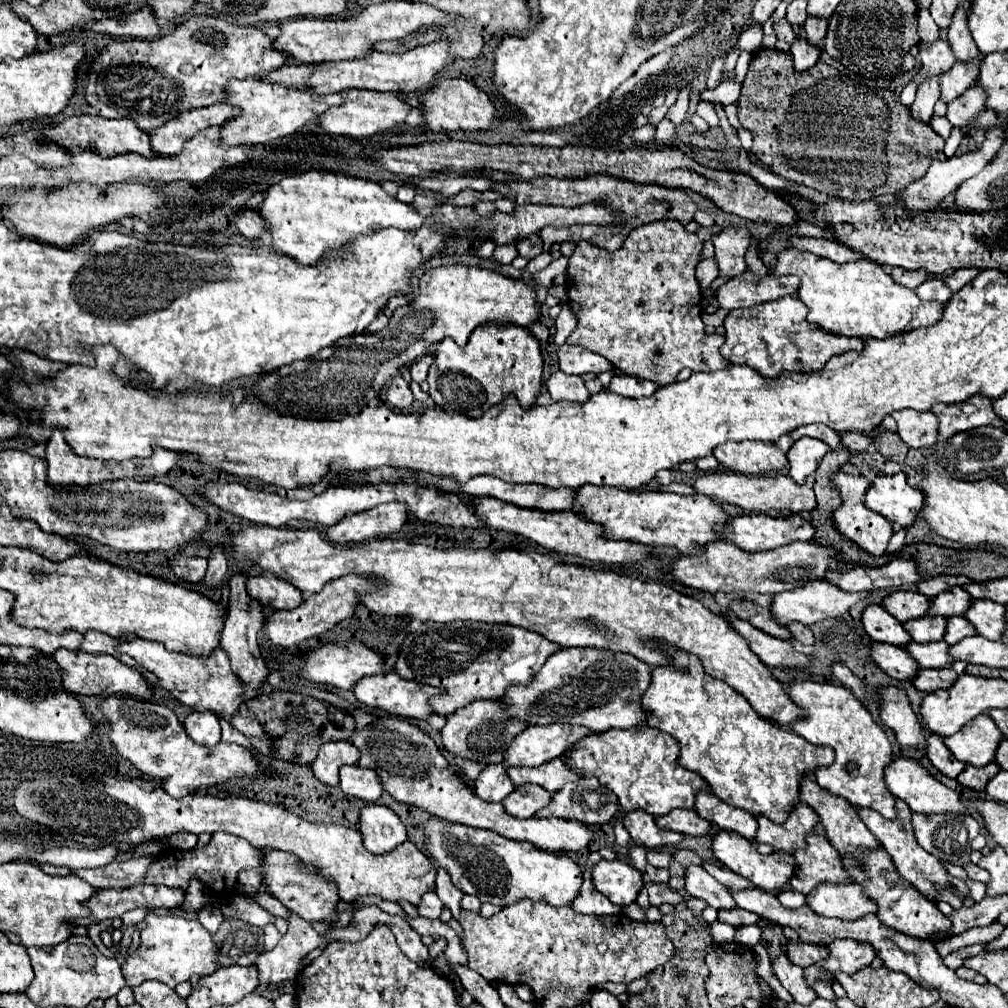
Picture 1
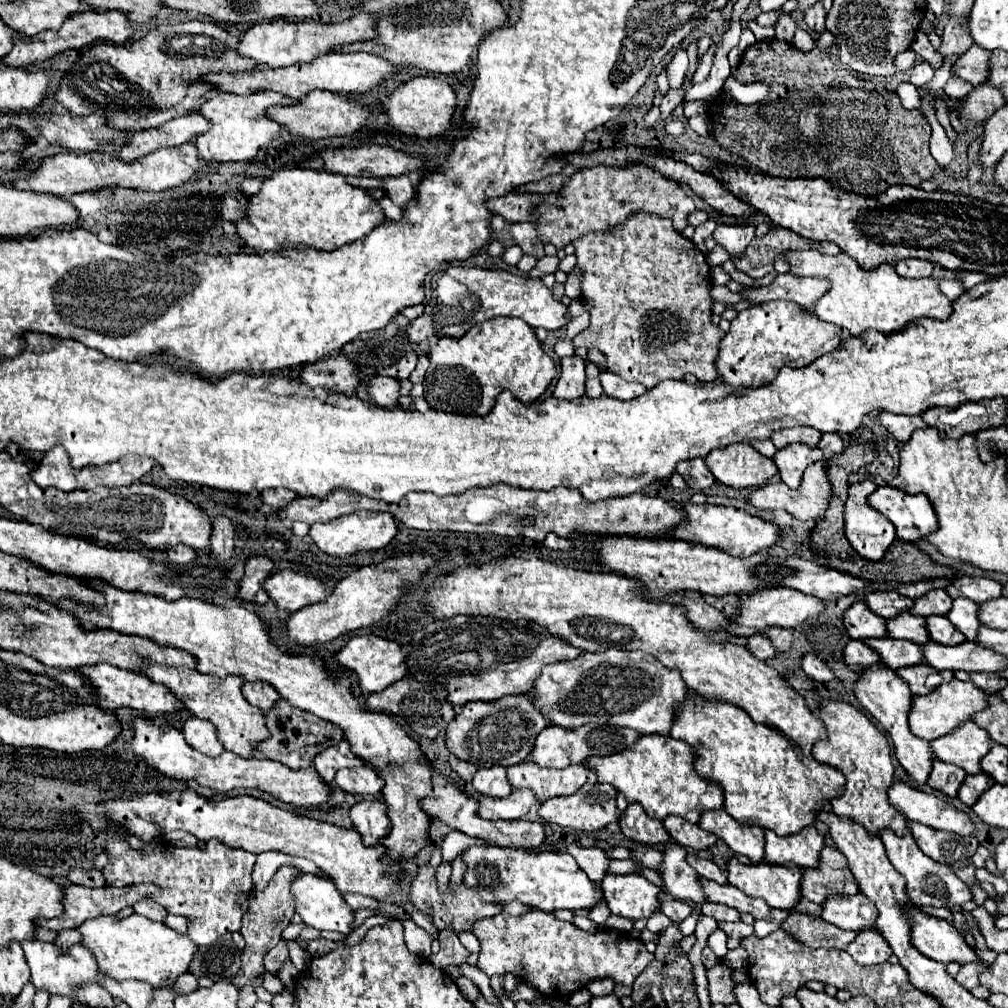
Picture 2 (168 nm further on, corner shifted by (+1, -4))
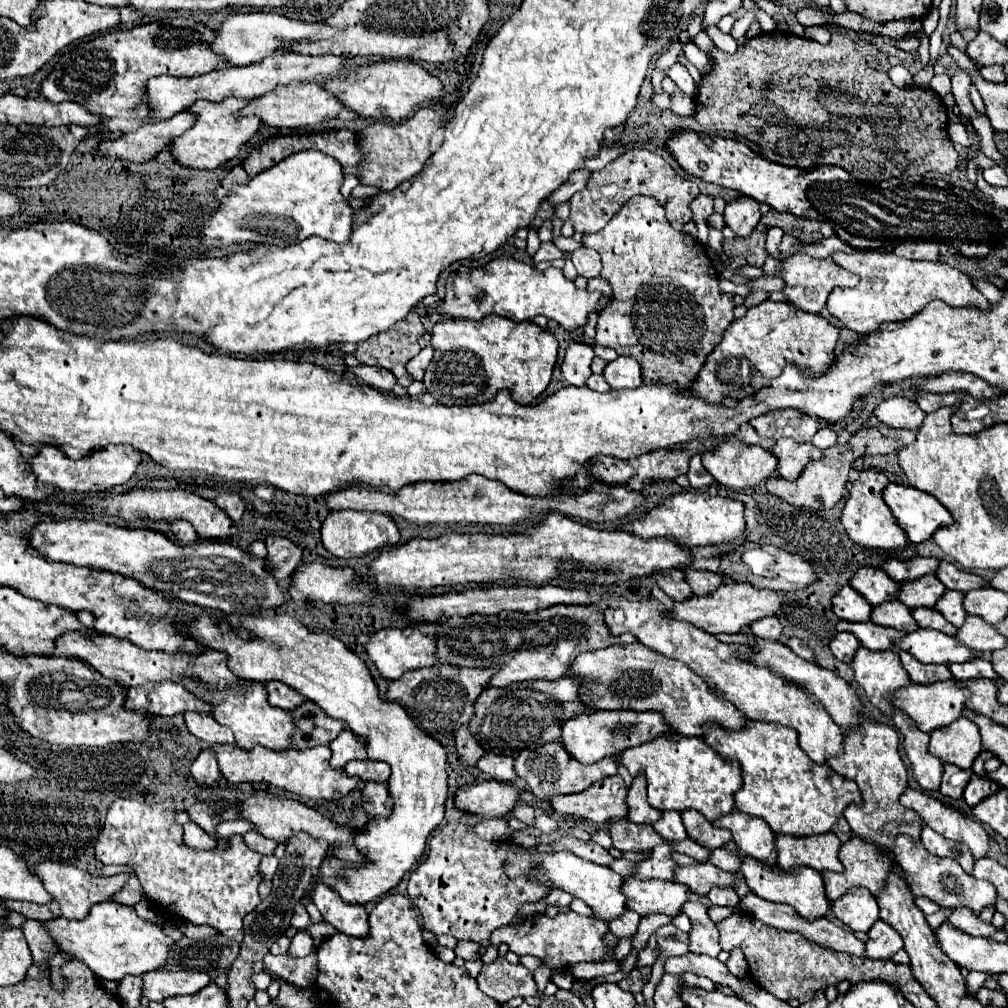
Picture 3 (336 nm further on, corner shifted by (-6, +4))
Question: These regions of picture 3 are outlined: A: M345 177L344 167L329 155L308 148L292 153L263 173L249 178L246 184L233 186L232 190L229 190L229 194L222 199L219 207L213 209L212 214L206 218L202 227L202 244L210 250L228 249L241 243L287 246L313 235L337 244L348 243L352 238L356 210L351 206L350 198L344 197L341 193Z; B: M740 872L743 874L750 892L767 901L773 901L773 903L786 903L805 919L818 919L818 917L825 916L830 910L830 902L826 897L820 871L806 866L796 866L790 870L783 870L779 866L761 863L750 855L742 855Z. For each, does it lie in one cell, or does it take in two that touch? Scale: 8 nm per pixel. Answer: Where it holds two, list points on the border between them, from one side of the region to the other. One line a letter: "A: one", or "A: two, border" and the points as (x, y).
A: one
B: one

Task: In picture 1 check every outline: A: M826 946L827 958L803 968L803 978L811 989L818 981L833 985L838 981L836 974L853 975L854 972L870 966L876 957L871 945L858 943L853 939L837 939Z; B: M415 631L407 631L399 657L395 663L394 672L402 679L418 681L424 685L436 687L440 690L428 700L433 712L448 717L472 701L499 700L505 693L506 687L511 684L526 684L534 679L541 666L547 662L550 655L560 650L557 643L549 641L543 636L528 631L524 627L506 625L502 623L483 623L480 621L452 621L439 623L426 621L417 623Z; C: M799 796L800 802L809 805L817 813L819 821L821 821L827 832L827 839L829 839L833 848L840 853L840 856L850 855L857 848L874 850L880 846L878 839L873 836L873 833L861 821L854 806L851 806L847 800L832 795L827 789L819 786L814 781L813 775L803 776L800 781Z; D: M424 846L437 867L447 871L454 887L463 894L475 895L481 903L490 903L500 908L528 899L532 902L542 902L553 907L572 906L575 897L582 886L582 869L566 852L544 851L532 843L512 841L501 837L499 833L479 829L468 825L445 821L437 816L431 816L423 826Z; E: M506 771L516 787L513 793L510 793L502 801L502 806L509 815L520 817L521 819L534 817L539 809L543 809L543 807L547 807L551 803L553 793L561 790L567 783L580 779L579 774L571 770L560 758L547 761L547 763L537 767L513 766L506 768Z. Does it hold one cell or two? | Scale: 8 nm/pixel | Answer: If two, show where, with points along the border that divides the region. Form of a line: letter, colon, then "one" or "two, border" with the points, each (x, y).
A: one
B: one
C: one
D: one
E: two, border (516, 786), (526, 783), (539, 784), (552, 794)

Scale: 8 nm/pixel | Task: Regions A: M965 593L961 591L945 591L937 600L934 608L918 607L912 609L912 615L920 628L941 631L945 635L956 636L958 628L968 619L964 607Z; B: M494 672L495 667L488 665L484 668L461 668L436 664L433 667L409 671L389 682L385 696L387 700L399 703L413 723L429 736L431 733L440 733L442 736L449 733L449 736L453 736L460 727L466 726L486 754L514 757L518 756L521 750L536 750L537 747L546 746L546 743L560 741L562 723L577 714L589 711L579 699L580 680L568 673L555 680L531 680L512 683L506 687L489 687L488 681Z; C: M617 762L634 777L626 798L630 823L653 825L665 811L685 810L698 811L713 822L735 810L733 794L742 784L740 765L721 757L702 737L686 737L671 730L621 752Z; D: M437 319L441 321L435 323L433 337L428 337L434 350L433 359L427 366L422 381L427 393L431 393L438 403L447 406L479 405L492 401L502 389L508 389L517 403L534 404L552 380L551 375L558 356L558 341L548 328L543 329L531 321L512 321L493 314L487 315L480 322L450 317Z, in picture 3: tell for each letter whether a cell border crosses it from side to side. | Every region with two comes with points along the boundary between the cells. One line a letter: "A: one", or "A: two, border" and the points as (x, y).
A: two, border (934, 608), (946, 618), (958, 627)
B: two, border (488, 686), (474, 700), (472, 717), (466, 723), (466, 726)
C: two, border (634, 778), (640, 773), (645, 778), (647, 800), (654, 808), (658, 808), (662, 812)
D: one

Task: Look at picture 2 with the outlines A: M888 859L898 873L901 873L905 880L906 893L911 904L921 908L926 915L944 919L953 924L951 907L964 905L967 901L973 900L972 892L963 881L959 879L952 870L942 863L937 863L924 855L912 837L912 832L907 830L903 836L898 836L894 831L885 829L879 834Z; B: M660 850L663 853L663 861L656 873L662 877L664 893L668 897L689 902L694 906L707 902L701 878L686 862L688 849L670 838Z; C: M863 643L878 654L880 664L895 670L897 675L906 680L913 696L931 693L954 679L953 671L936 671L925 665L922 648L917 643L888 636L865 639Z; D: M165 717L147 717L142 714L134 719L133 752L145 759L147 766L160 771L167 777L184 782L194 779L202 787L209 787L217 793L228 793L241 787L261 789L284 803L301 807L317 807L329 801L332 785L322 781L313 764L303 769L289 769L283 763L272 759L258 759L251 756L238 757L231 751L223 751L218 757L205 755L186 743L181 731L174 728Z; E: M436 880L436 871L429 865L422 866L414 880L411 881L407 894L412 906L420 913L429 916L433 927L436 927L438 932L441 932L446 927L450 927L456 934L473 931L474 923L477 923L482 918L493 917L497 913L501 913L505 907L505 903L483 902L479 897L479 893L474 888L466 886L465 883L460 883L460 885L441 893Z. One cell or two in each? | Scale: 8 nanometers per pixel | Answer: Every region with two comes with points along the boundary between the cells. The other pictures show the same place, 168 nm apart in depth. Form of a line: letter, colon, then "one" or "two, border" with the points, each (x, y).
A: two, border (921, 908), (925, 904), (929, 904), (934, 907), (947, 907), (949, 909)
B: one
C: two, border (923, 662), (902, 666), (895, 670)
D: one
E: one

